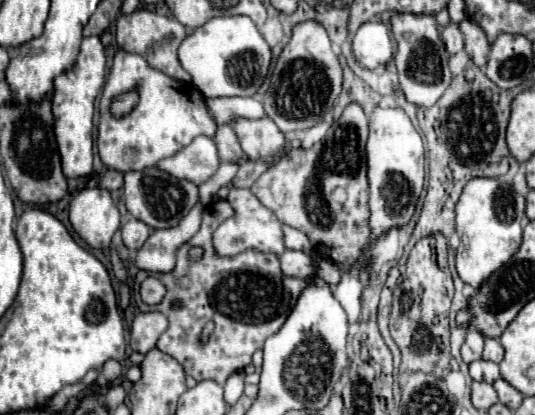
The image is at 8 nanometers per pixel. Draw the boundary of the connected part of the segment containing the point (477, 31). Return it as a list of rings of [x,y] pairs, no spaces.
[[[462,20],[460,32],[464,34],[464,50],[468,52],[468,56],[478,68],[484,68],[490,54],[490,44],[484,36],[484,30],[478,24],[472,24],[472,20]]]

